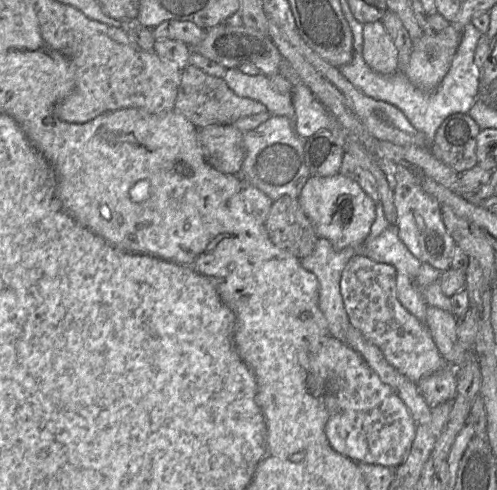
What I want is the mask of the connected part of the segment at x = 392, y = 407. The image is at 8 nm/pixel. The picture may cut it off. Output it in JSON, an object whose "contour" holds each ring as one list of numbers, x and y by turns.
{"contour":[[327,335,320,339,318,350,311,354,310,367,315,381,325,385,324,401,328,412,325,434,331,447,357,463,378,464,390,468,402,464,415,439,417,424,397,393,381,381,362,356,346,343]]}

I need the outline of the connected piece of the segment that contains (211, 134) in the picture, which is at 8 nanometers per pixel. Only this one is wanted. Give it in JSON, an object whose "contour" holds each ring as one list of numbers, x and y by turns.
{"contour":[[210,125,199,128,197,138,212,167,224,174,239,175,246,154,243,134,233,125]]}

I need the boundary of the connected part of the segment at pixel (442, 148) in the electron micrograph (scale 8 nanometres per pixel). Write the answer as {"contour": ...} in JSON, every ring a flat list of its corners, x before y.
{"contour":[[468,113,448,116,430,146,433,156,462,174,477,165,476,138,481,128]]}

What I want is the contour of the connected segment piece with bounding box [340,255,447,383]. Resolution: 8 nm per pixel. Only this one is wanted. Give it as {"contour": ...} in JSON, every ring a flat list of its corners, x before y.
{"contour":[[354,256,342,272,340,291,350,324,382,351,387,362,400,373,418,383,442,368,447,362,441,356,426,325,408,312,397,298,396,269,394,266,375,262,365,256]]}

